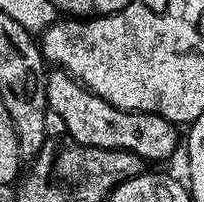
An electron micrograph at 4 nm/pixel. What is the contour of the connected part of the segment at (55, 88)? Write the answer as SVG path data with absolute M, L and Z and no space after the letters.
M60 68L48 71L45 79L45 100L49 109L59 112L63 124L67 124L67 135L80 146L94 146L95 148L111 148L112 150L129 150L142 158L146 163L161 162L169 158L177 150L177 130L174 123L168 122L158 114L141 114L138 110L117 110L110 102L93 94L82 82L72 78Z

